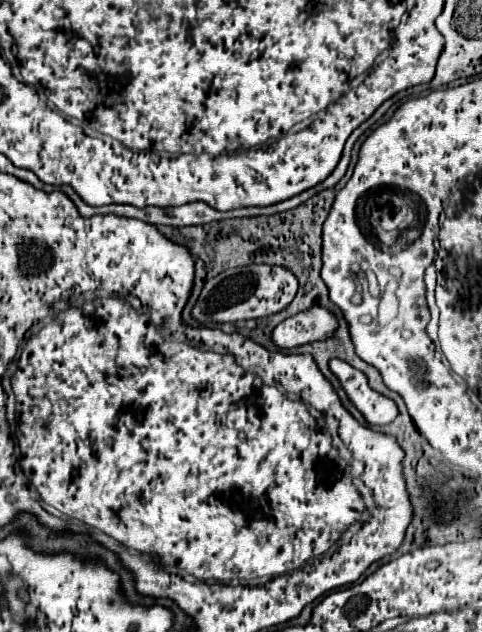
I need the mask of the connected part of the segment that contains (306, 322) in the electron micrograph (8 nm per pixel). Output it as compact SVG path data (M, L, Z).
M314 306L306 312L298 312L296 316L290 316L284 322L280 322L272 332L272 340L280 348L296 348L302 344L328 340L330 336L334 336L336 330L336 316L326 308Z

